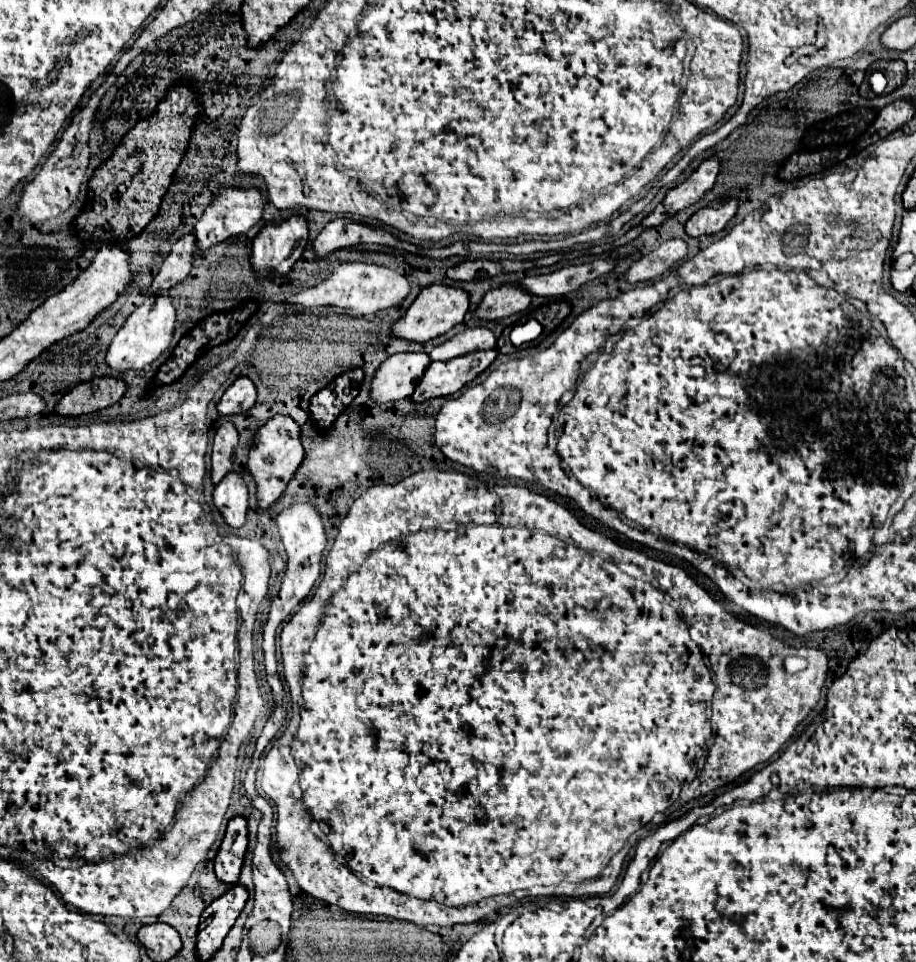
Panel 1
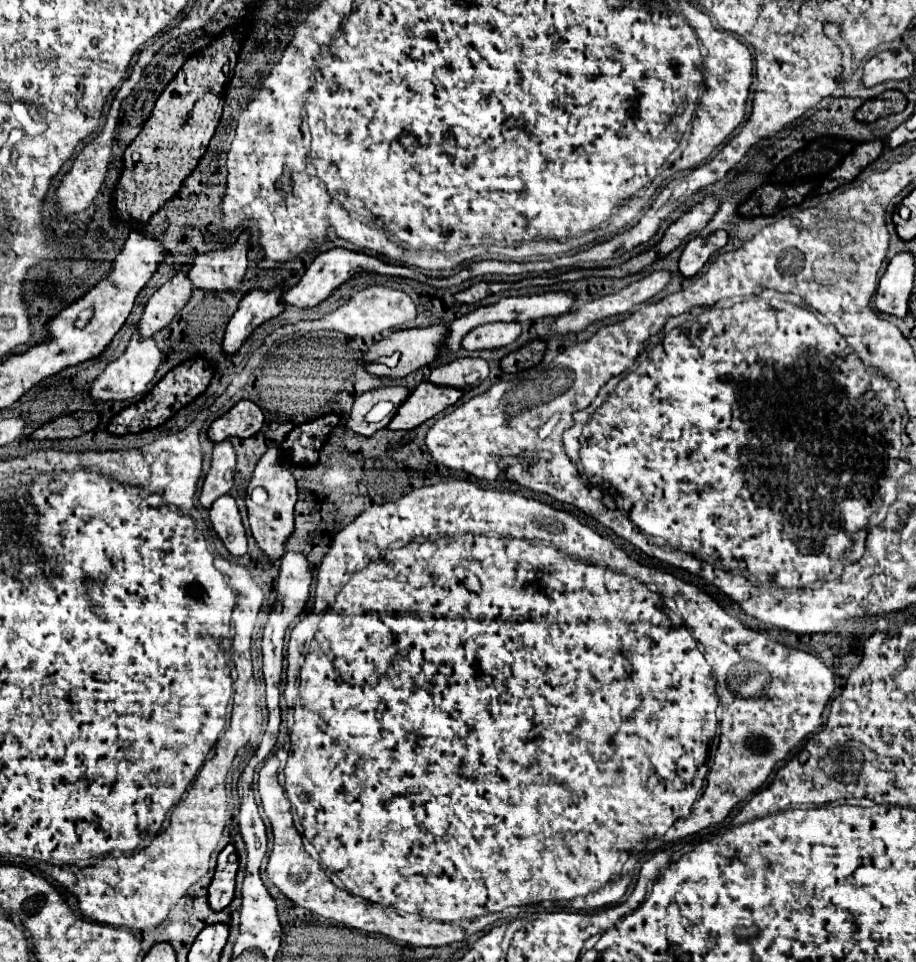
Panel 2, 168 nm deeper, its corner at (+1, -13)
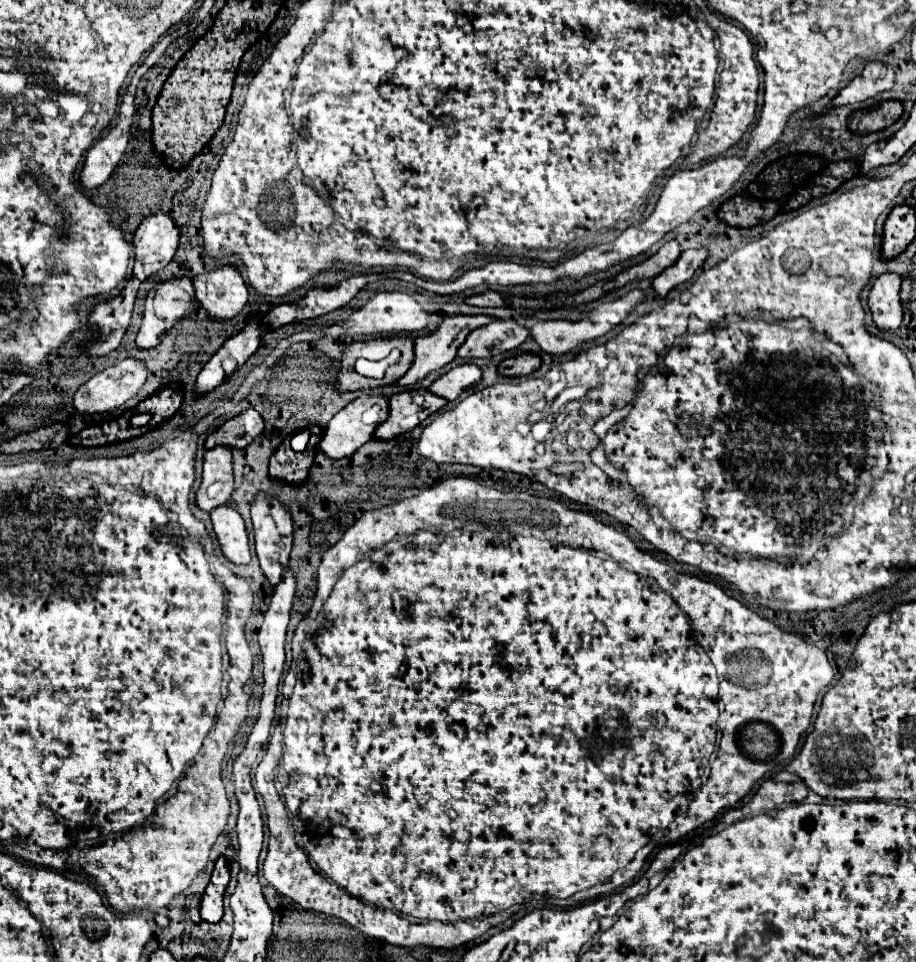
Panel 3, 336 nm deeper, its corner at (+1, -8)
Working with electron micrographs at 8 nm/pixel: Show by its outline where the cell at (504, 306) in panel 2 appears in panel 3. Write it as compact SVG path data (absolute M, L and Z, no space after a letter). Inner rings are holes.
M458 315L446 317L442 325L432 333L414 339L414 363L398 385L408 387L422 381L428 373L442 369L454 357L458 347L464 343L466 335L482 325L488 325L492 317L486 315Z

